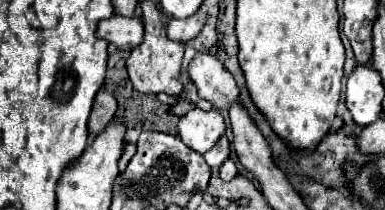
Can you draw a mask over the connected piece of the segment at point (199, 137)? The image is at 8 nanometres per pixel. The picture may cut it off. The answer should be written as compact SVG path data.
M193 109L179 119L177 129L181 141L189 149L203 155L219 141L219 137L225 135L225 119L217 109L211 111Z

